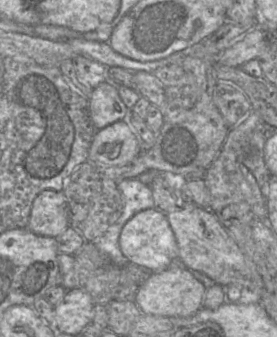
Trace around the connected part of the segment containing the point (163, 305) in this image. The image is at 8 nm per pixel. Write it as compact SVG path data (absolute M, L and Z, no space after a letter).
M171 265L161 272L150 275L138 288L134 302L142 314L167 318L188 317L202 308L206 289L206 286L197 280L189 269Z

